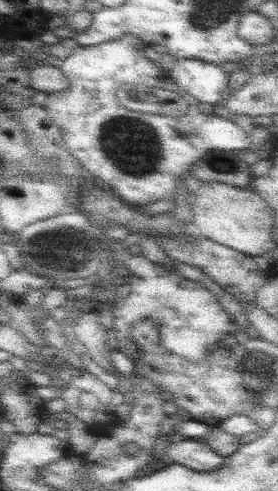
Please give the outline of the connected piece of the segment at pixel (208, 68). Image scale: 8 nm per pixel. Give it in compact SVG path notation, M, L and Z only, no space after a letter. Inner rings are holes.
M179 59L169 73L172 75L173 82L178 85L179 91L191 94L201 103L210 103L214 106L226 98L229 81L227 72L220 65L200 59Z

